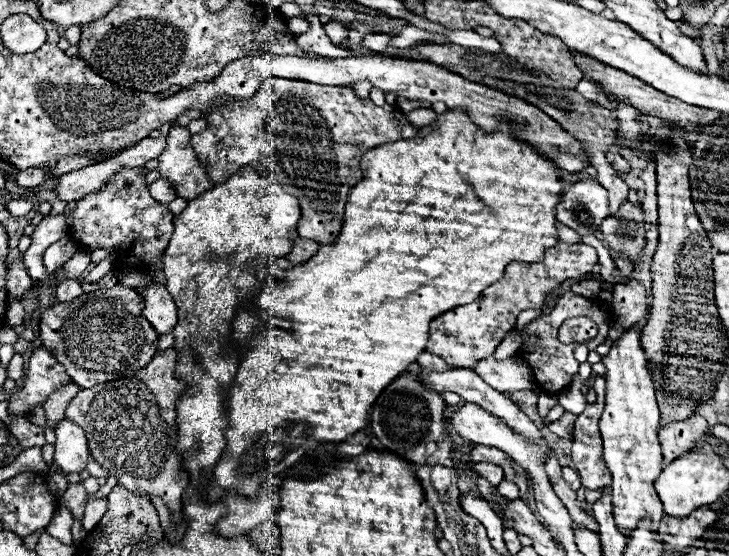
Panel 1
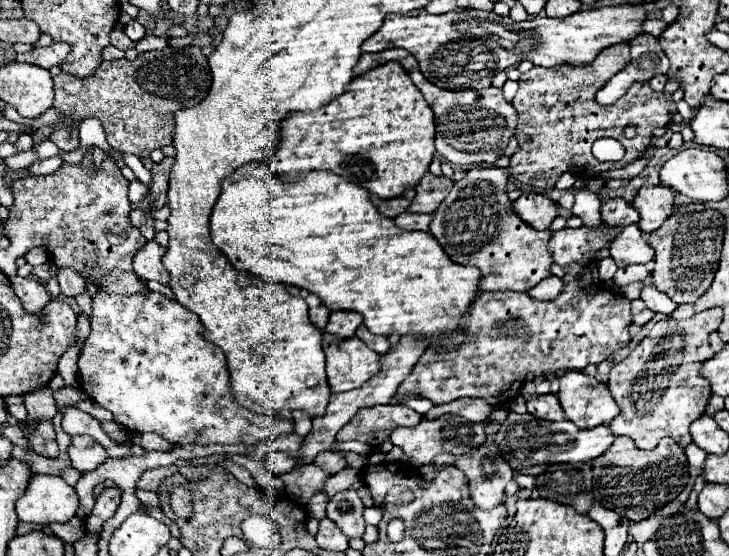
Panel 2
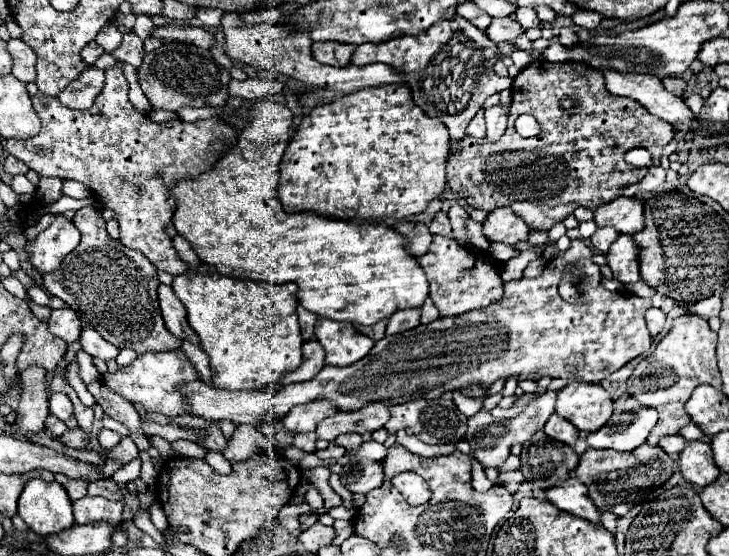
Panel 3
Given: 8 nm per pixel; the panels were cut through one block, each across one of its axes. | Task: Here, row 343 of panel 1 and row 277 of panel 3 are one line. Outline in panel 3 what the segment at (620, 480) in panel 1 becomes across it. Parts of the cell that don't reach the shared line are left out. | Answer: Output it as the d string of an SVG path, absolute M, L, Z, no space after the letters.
M620 234L616 238L616 242L610 246L606 258L608 258L608 266L612 268L612 274L616 280L630 284L640 280L640 246L634 242L632 236L628 234Z

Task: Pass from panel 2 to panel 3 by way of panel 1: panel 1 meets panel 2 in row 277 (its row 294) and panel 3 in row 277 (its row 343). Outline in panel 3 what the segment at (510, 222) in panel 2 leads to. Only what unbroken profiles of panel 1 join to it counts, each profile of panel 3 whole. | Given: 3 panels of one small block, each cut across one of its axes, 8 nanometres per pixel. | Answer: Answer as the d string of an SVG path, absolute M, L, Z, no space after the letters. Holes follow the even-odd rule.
M434 236L430 250L418 258L422 264L428 282L430 282L430 298L434 306L440 312L440 318L444 316L458 316L476 308L490 306L492 302L498 302L502 298L502 278L496 266L496 260L482 250L476 250L474 246L462 246L454 238L446 236ZM466 256L474 256L474 262L466 266Z

